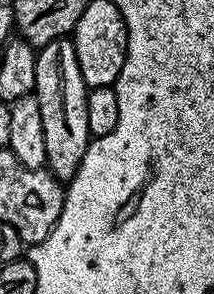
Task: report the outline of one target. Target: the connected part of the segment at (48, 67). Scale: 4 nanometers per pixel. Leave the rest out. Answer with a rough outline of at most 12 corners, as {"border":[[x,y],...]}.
{"border":[[73,38],[38,51],[46,167],[74,178],[92,138]]}

